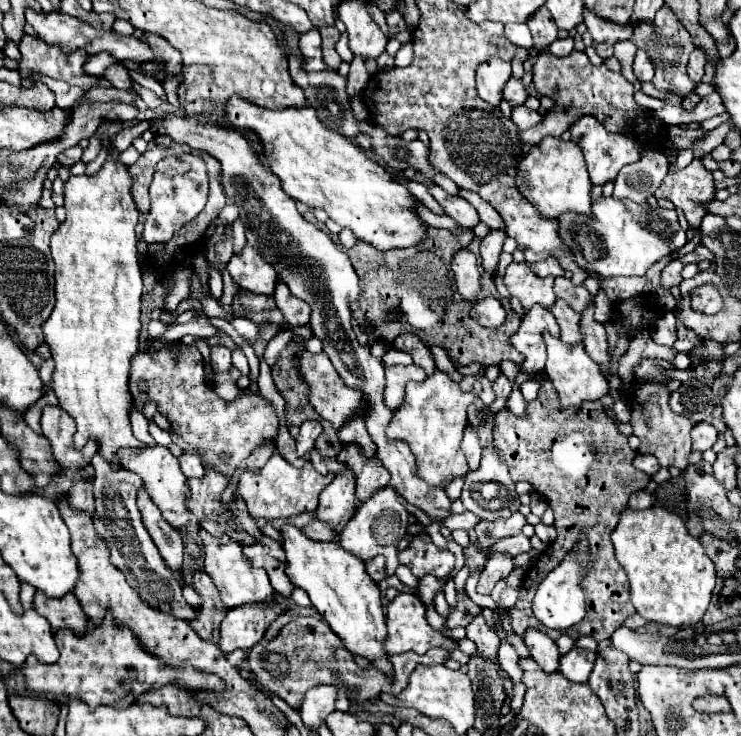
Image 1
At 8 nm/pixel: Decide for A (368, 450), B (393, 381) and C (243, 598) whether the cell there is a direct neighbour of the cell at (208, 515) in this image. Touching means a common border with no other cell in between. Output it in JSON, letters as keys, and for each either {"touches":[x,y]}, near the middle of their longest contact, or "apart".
{"A":"apart","B":"apart","C":{"touches":[212,533]}}

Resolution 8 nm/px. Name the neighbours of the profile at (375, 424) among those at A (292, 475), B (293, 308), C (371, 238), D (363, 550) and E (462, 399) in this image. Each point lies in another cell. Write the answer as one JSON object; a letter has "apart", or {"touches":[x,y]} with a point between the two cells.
{"A":"apart","B":{"touches":[298,298]},"C":{"touches":[278,179]},"D":{"touches":[393,488]},"E":{"touches":[413,455]}}

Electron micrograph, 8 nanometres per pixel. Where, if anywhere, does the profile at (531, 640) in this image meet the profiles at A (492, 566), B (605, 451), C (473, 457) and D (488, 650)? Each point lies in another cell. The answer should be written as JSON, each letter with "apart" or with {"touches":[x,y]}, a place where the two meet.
{"A":"apart","B":{"touches":[528,628]},"C":"apart","D":"apart"}

